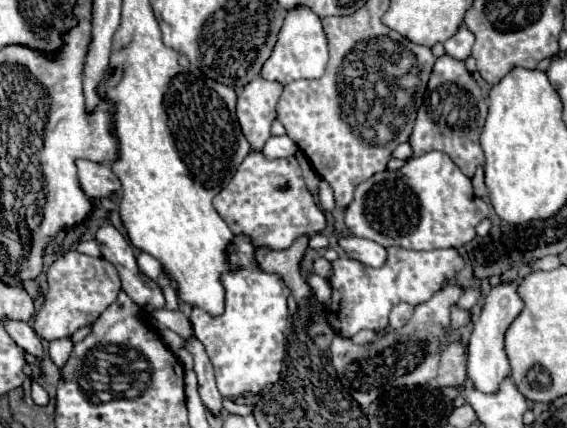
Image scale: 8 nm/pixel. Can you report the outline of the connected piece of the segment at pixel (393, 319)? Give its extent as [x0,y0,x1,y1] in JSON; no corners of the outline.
[390,303,414,329]

